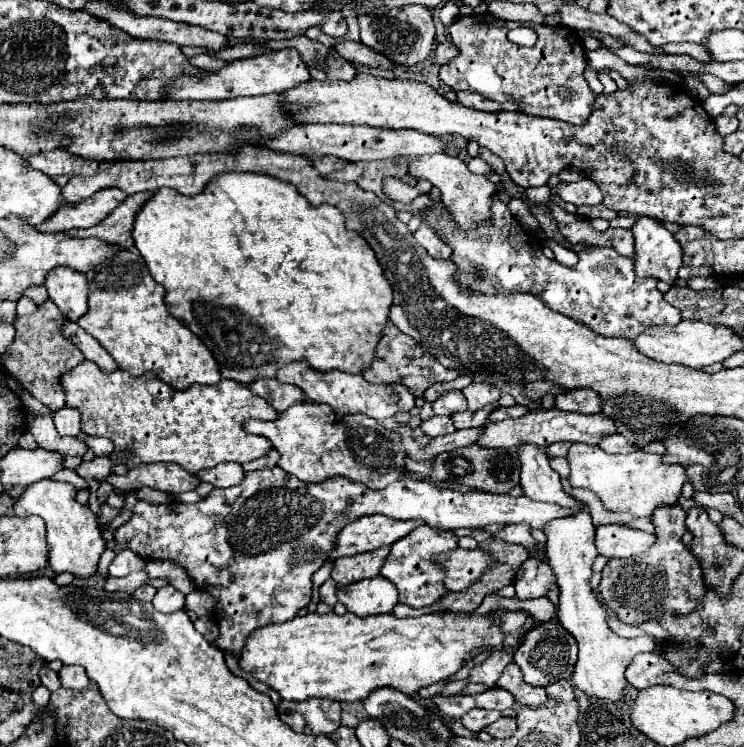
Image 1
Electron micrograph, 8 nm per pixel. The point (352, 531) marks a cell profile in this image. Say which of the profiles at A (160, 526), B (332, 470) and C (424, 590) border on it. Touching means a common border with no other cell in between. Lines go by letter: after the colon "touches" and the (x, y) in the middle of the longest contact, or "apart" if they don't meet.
A: touches (372, 514)
B: apart
C: touches (407, 534)

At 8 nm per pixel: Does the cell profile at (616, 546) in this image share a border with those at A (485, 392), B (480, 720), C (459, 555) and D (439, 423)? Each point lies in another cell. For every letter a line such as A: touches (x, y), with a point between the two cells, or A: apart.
A: apart
B: apart
C: apart
D: apart

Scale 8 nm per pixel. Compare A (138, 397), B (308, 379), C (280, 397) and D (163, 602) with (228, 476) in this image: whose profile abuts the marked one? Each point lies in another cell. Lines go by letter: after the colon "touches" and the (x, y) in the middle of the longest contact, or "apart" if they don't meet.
A: touches (219, 464)
B: apart
C: apart
D: apart

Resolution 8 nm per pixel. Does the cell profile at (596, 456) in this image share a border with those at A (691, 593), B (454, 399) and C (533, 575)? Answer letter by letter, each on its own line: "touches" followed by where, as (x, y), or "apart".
A: touches (661, 506)
B: apart
C: apart

